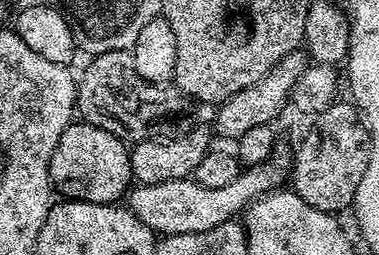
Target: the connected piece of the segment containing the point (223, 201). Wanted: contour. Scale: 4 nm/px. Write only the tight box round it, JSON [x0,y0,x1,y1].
[129,161,285,237]

